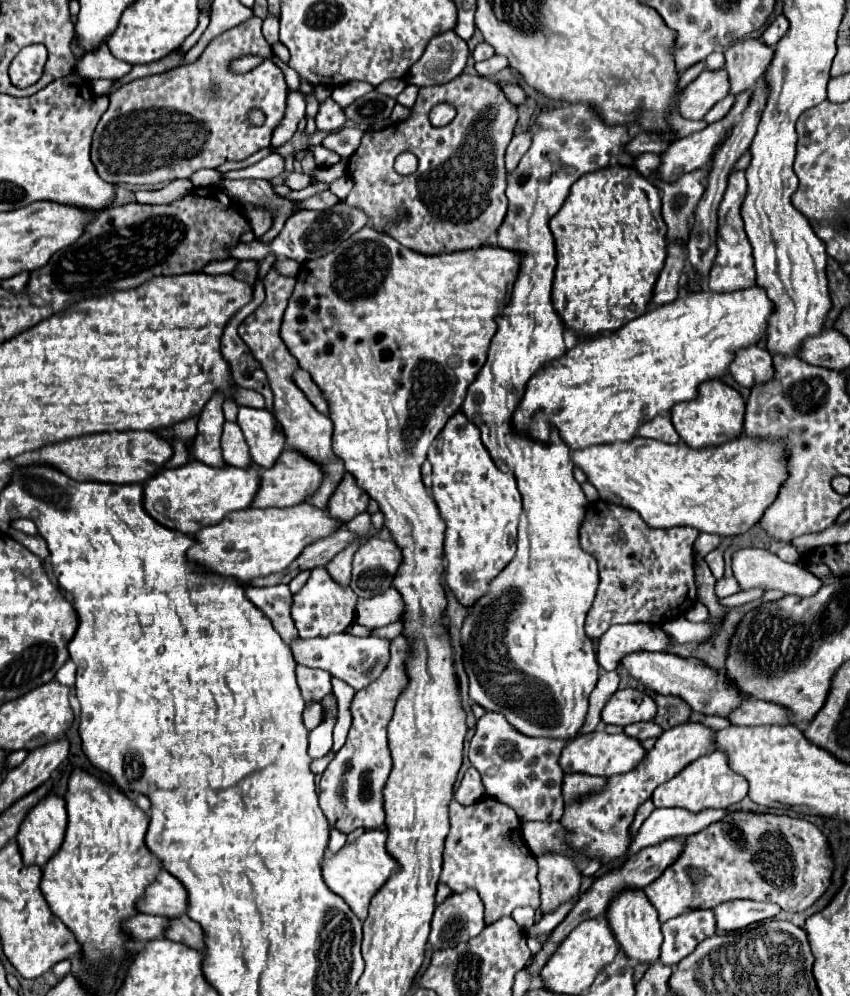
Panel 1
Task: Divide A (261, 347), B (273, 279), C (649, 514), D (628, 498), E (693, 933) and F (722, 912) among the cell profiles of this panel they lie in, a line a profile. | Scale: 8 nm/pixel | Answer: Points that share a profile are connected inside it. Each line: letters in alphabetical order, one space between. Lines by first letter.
A B
C D
E
F

